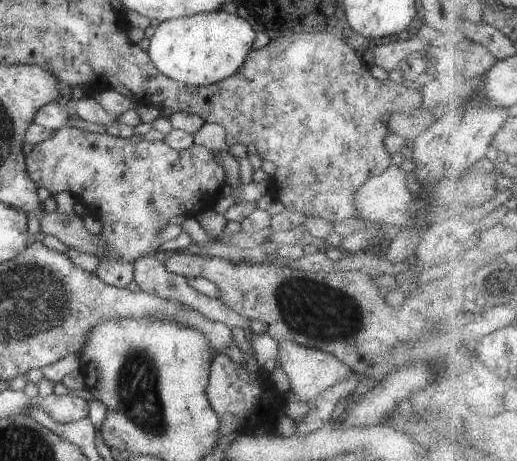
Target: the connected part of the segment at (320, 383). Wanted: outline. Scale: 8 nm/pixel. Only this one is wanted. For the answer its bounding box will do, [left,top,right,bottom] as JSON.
[278,340,352,402]

